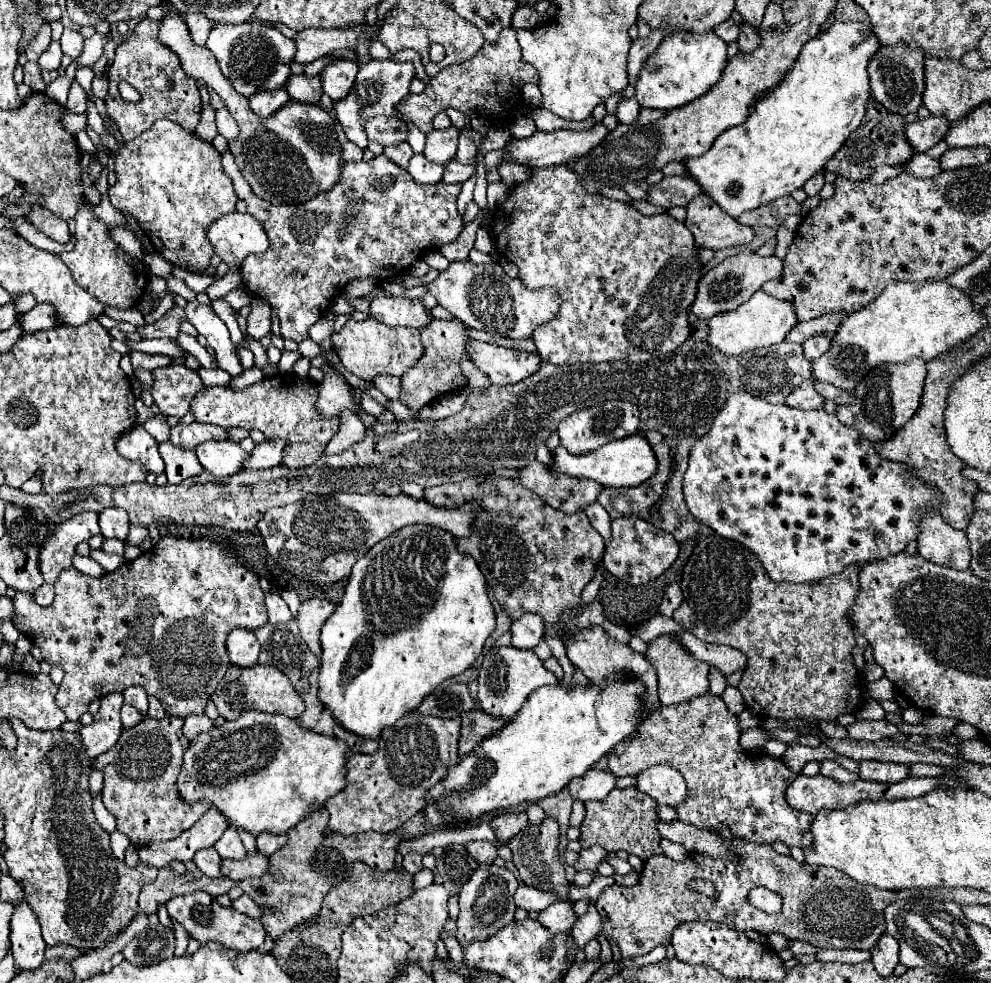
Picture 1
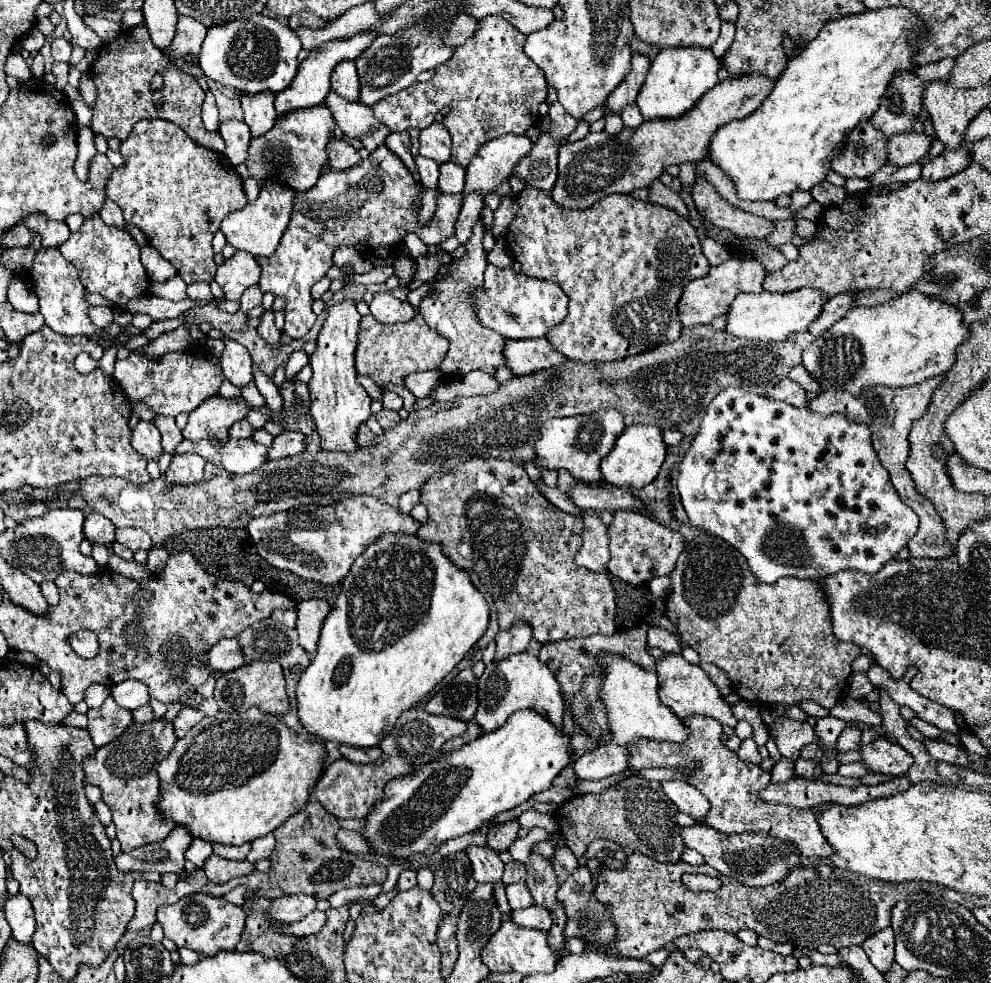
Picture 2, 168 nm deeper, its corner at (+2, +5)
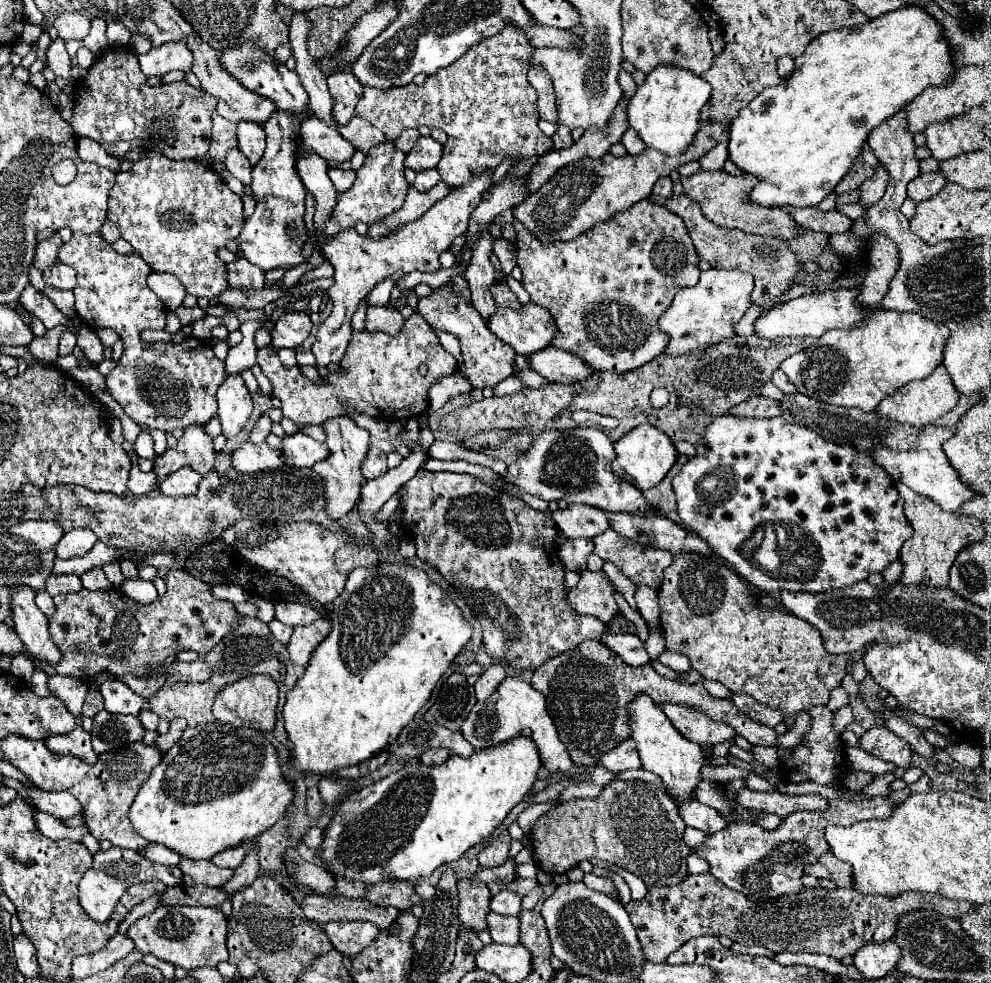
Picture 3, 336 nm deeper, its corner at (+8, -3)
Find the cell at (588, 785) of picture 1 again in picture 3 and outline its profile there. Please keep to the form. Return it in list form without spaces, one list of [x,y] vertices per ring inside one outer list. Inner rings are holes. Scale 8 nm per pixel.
[[[626,739],[620,745],[616,745],[612,751],[602,755],[600,765],[610,769],[610,771],[616,771],[616,773],[626,771],[626,769],[638,769],[640,767],[640,755],[638,755],[632,739]]]

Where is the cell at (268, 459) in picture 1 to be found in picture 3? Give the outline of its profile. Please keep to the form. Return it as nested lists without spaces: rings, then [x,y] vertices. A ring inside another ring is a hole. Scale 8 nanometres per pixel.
[[[304,433],[284,437],[284,459],[292,467],[312,467],[330,455],[326,443],[318,443]]]

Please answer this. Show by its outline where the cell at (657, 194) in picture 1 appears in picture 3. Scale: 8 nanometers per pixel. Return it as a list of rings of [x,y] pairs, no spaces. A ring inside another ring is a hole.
[[[670,177],[658,179],[652,193],[658,195],[658,197],[672,197],[672,181],[670,181]]]

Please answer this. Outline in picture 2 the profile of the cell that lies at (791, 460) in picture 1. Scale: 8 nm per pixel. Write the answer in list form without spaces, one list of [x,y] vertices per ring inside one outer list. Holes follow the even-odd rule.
[[[728,387],[722,389],[712,403],[706,409],[708,413],[704,415],[700,423],[700,431],[694,437],[690,449],[686,451],[686,457],[680,463],[680,475],[678,475],[678,491],[682,497],[684,511],[690,519],[690,523],[698,529],[704,529],[732,547],[736,547],[748,561],[750,569],[762,583],[776,583],[782,577],[798,577],[798,579],[822,579],[828,575],[834,575],[842,569],[858,569],[866,573],[878,573],[890,559],[896,557],[900,549],[906,547],[906,543],[912,539],[912,535],[918,529],[918,517],[916,513],[904,505],[896,493],[896,489],[890,483],[888,471],[882,467],[872,443],[870,443],[870,429],[864,423],[850,421],[846,415],[818,415],[814,411],[806,409],[796,409],[788,403],[766,399],[758,393],[748,393],[740,387]]]

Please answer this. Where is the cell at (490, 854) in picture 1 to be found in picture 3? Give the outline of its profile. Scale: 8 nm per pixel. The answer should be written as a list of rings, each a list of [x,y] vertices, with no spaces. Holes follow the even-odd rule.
[[[468,879],[458,881],[458,917],[460,929],[480,933],[486,929],[486,913],[490,893],[484,883],[472,883]]]

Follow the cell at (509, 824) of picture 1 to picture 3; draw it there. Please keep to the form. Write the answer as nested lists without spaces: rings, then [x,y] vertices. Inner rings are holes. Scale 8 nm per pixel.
[[[502,831],[492,843],[488,843],[480,851],[480,855],[478,855],[480,867],[500,867],[508,859],[510,843],[512,843],[512,839],[510,839],[508,831]]]

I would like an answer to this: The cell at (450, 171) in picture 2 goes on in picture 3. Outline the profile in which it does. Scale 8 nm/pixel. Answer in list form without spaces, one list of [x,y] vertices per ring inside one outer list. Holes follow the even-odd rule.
[[[438,183],[436,187],[432,187],[426,193],[420,193],[414,187],[410,187],[404,205],[396,213],[384,217],[380,223],[372,223],[372,227],[368,227],[368,237],[382,239],[382,237],[398,231],[406,223],[420,219],[436,201],[440,201],[444,195],[448,195],[448,191],[450,191],[450,187],[444,183]]]

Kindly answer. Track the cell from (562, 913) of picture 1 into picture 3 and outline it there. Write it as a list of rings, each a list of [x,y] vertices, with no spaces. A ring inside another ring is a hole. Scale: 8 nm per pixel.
[[[488,911],[486,915],[486,923],[488,923],[488,931],[494,943],[500,945],[516,945],[518,937],[520,937],[520,919],[518,917],[504,917],[504,915],[496,915],[492,911]]]

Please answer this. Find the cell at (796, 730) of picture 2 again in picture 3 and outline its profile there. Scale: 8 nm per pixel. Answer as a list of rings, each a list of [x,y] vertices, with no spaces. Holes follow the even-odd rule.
[[[588,639],[586,643],[580,643],[580,647],[542,663],[534,671],[532,687],[546,697],[546,707],[556,723],[560,741],[566,745],[572,761],[582,767],[598,765],[604,753],[608,753],[612,747],[616,747],[618,743],[630,737],[628,703],[640,693],[648,695],[656,705],[678,703],[698,709],[712,721],[730,725],[738,735],[748,739],[752,745],[772,747],[776,745],[776,737],[778,737],[772,727],[754,723],[744,715],[740,715],[738,707],[728,699],[712,697],[702,683],[688,685],[688,683],[664,679],[652,669],[650,663],[642,667],[630,667],[618,655],[614,655],[606,645],[594,639]],[[588,713],[590,719],[584,719]]]

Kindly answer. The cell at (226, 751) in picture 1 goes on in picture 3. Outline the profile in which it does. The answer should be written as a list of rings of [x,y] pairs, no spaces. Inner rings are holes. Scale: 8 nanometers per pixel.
[[[208,723],[208,725],[196,725],[196,727],[188,727],[182,737],[178,739],[178,743],[168,751],[164,753],[162,757],[162,763],[156,765],[150,773],[150,777],[142,783],[130,811],[128,811],[128,817],[130,817],[130,823],[134,827],[134,831],[144,837],[146,841],[150,843],[160,843],[172,851],[176,851],[178,855],[186,857],[186,859],[212,859],[216,853],[228,849],[228,847],[236,847],[236,845],[244,845],[244,843],[250,843],[256,835],[264,833],[266,829],[270,829],[276,821],[282,819],[286,807],[290,805],[290,801],[294,799],[294,789],[292,785],[282,777],[282,771],[280,771],[280,765],[278,765],[278,755],[276,755],[276,749],[272,747],[272,743],[268,743],[264,739],[264,735],[256,729],[248,729],[248,727],[232,727],[228,723]]]

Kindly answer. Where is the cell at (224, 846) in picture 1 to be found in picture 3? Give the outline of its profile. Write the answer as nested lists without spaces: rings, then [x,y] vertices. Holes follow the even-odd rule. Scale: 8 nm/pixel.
[[[238,845],[238,847],[224,849],[224,851],[220,851],[218,855],[214,855],[214,857],[212,857],[212,863],[218,865],[218,867],[230,867],[230,869],[236,869],[236,867],[242,863],[244,855],[246,855],[244,847]]]

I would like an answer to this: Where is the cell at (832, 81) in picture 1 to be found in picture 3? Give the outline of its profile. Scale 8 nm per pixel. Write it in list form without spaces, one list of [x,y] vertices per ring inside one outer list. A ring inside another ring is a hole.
[[[906,5],[900,7],[896,11],[888,11],[868,23],[864,23],[862,27],[848,27],[848,29],[838,29],[838,31],[828,31],[820,37],[816,37],[810,47],[804,51],[804,55],[796,57],[796,69],[788,75],[782,77],[780,85],[776,87],[768,87],[764,89],[756,99],[752,99],[748,103],[748,107],[740,109],[738,117],[730,123],[730,159],[744,171],[744,173],[752,173],[756,177],[760,177],[760,183],[754,187],[752,191],[752,203],[762,205],[762,207],[782,207],[782,205],[792,205],[792,207],[814,207],[818,205],[826,195],[830,195],[834,191],[834,187],[840,183],[840,179],[850,171],[854,159],[860,155],[860,149],[864,147],[870,131],[874,127],[878,127],[880,123],[884,123],[888,117],[892,117],[894,113],[898,113],[908,101],[912,101],[916,95],[920,95],[926,87],[936,87],[936,85],[944,85],[952,79],[954,75],[954,59],[952,59],[952,49],[948,39],[944,37],[944,27],[922,7],[918,5]]]

